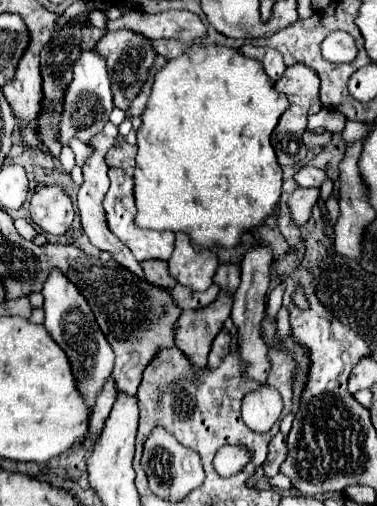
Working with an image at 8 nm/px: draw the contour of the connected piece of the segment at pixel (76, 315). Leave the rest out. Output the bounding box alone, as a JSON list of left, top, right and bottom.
[43,270,115,410]

